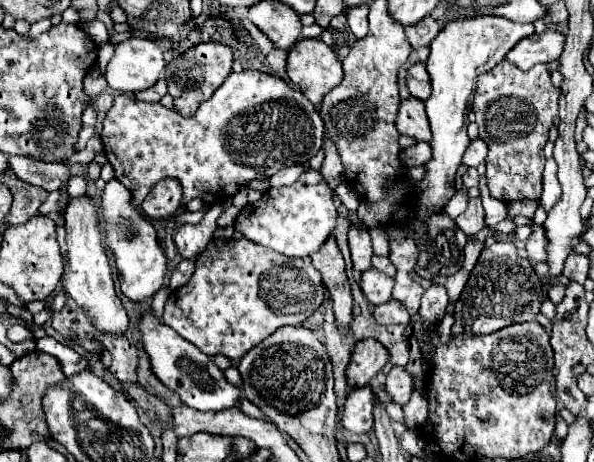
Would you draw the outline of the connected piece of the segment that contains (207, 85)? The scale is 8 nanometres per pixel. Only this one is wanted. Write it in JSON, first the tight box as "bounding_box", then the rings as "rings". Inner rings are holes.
{"bounding_box":[165,41,231,117],"rings":[[[207,41],[207,43],[197,43],[195,47],[189,47],[183,55],[179,55],[177,59],[173,59],[167,67],[165,67],[165,79],[167,79],[167,87],[169,87],[169,95],[175,99],[175,111],[181,113],[183,117],[189,117],[197,111],[197,107],[207,101],[215,89],[227,79],[227,75],[231,73],[231,47],[223,45],[223,43],[215,43],[215,41]]]}

